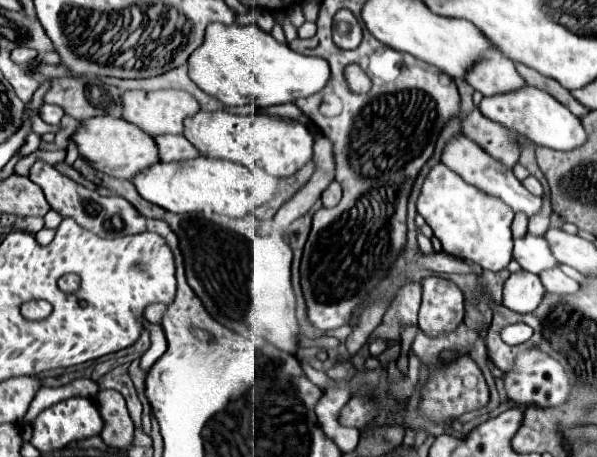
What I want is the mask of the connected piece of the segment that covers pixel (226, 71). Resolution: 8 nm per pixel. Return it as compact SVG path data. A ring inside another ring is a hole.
M209 24L203 46L189 58L189 76L203 92L215 96L225 106L257 104L265 108L321 92L329 82L331 72L323 58L303 56L291 50L287 44L281 44L271 34L263 32L257 24Z

